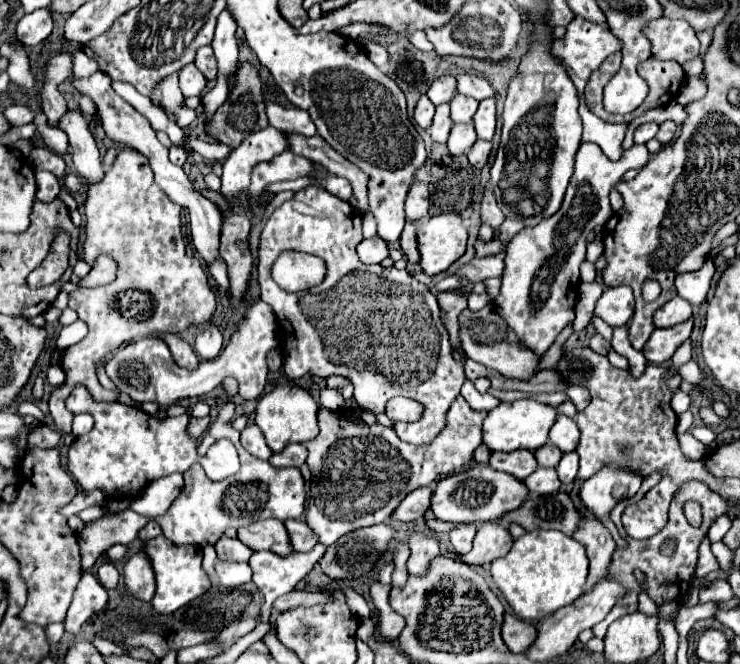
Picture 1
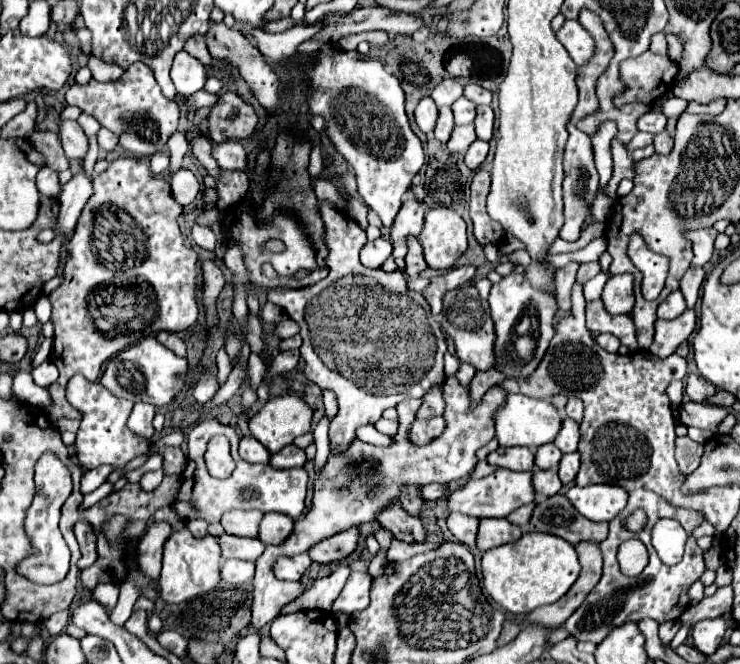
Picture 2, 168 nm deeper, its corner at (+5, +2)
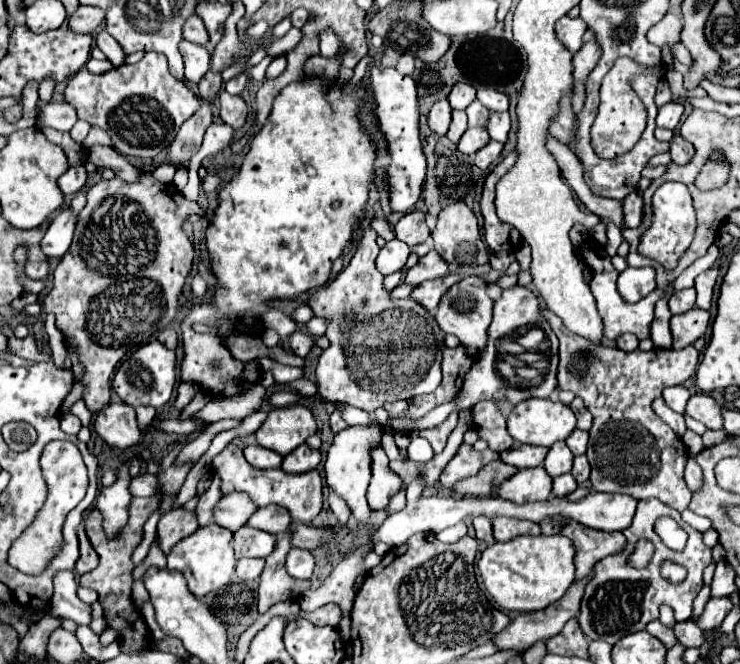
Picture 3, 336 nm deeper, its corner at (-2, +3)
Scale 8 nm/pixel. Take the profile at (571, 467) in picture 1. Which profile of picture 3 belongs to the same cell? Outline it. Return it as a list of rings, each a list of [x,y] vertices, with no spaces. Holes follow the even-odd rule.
[[[586,455],[574,457],[574,467],[572,467],[572,477],[578,481],[578,485],[586,483],[590,477],[590,463],[586,459]]]

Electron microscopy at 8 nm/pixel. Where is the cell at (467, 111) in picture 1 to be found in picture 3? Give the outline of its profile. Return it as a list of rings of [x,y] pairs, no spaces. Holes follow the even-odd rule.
[[[478,99],[468,105],[466,113],[468,113],[468,125],[470,127],[484,127],[488,123],[488,117],[490,117],[490,111]]]

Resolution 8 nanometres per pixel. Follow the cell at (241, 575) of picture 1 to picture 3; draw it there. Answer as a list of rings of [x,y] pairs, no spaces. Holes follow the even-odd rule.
[[[238,559],[236,575],[242,581],[252,581],[252,579],[260,577],[262,569],[264,569],[264,559]]]

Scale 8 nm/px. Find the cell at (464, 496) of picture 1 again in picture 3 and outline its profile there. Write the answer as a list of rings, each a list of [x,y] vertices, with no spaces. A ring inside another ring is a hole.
[[[544,467],[534,469],[520,469],[514,477],[504,481],[492,497],[504,497],[514,503],[528,503],[528,501],[546,501],[552,495],[552,477],[546,473]]]

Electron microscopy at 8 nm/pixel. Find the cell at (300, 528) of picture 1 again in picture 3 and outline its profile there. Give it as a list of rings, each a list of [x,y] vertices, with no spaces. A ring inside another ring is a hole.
[[[266,505],[256,509],[256,513],[250,517],[246,525],[274,535],[282,535],[290,529],[290,523],[292,523],[292,517],[290,513],[286,513],[286,509],[282,509],[280,505]]]

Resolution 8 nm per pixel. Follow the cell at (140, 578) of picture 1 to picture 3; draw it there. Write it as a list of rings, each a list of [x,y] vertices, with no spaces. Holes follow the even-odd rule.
[[[186,509],[166,511],[158,523],[160,549],[164,553],[168,553],[180,539],[194,533],[198,527],[200,527],[200,523],[198,523],[198,517],[194,511],[186,511]]]

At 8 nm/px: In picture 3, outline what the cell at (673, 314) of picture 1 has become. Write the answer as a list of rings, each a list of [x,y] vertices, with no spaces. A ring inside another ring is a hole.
[[[694,287],[682,289],[682,291],[674,293],[674,295],[670,297],[670,301],[668,301],[670,311],[672,311],[674,315],[676,315],[676,313],[686,313],[686,311],[690,311],[690,309],[694,307],[694,303],[696,303],[696,289],[694,289]]]

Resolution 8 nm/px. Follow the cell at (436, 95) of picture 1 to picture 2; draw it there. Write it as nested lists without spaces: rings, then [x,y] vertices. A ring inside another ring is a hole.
[[[443,80],[435,90],[431,92],[431,98],[435,100],[437,106],[451,106],[459,96],[463,94],[463,86],[457,80]]]

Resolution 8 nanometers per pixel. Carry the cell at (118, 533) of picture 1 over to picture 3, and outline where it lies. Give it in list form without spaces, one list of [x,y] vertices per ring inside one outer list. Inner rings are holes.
[[[82,525],[78,527],[78,541],[80,541],[80,557],[78,557],[74,569],[76,569],[78,575],[82,575],[82,573],[92,571],[98,565],[98,555],[94,553],[94,549],[92,549],[92,545],[90,545],[90,541],[88,541],[86,531],[84,531]]]

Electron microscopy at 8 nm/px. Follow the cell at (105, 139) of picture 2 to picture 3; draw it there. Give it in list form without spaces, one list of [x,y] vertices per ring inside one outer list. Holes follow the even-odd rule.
[[[90,129],[86,141],[84,141],[84,147],[92,147],[92,145],[112,145],[110,137],[102,131],[102,129]]]

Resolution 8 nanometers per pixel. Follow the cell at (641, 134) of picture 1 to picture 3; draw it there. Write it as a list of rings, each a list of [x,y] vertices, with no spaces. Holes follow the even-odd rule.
[[[668,103],[664,105],[660,111],[658,111],[658,117],[656,117],[656,123],[658,127],[666,127],[666,129],[674,129],[682,117],[682,111],[684,111],[684,105],[682,103]]]

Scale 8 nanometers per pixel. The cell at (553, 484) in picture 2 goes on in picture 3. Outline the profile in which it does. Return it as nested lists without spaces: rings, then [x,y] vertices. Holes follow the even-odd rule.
[[[566,473],[566,475],[554,477],[554,489],[552,489],[552,493],[558,495],[558,497],[566,497],[566,495],[570,495],[576,487],[578,487],[578,483],[574,481],[574,477],[572,477],[570,473]]]

